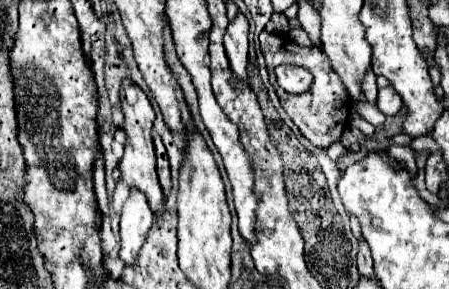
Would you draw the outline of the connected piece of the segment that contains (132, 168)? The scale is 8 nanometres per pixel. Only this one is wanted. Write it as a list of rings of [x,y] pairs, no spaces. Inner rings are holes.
[[[129,77],[123,79],[119,95],[121,95],[121,109],[125,113],[123,129],[127,133],[125,155],[123,155],[121,163],[119,163],[121,181],[125,181],[129,187],[139,187],[139,191],[143,191],[147,195],[151,209],[155,213],[161,213],[163,211],[163,191],[161,191],[161,185],[159,185],[159,179],[157,179],[157,171],[155,171],[155,147],[153,147],[153,139],[151,139],[155,111],[151,107],[149,97]]]

